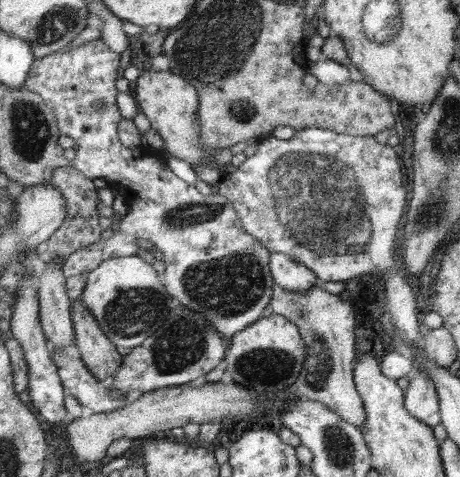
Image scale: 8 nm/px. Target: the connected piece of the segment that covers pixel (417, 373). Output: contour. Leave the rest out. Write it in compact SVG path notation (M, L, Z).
M416 367L410 375L411 384L406 390L405 406L408 411L429 426L442 424L439 393L429 373L423 367Z

